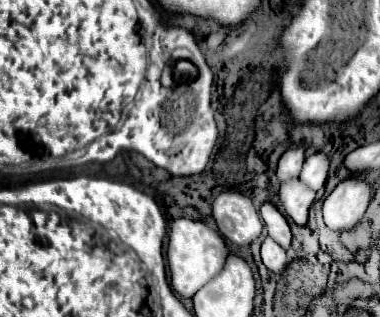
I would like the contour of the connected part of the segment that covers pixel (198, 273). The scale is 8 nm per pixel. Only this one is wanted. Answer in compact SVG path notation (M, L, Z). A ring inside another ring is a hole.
M187 217L171 221L167 263L171 271L171 285L181 297L191 299L205 283L209 283L209 279L213 279L225 265L225 255L229 255L225 239L217 231L209 229L205 223Z

